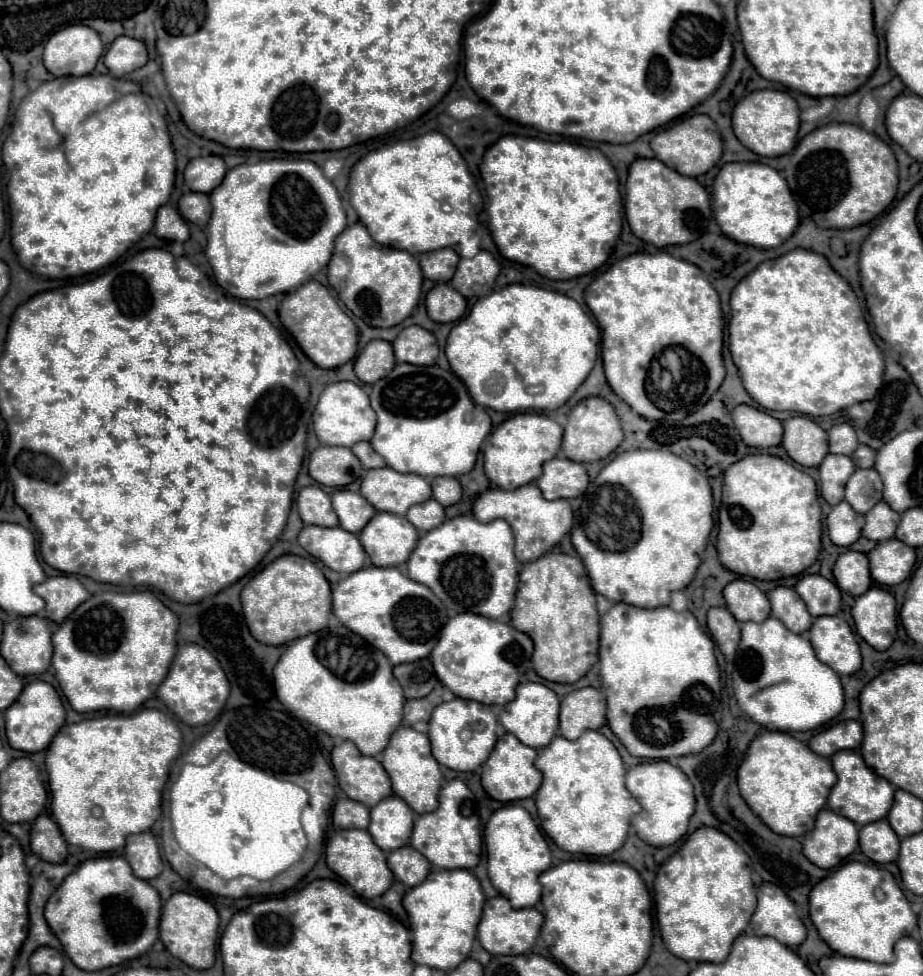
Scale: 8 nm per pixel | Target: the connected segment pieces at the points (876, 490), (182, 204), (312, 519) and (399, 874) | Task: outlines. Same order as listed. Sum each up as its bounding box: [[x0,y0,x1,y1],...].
[[845,469,883,513],[179,193,211,229],[297,487,339,527],[387,845,431,887]]

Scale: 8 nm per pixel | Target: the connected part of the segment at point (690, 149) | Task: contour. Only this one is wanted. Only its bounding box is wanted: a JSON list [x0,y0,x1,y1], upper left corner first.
[651,115,723,177]

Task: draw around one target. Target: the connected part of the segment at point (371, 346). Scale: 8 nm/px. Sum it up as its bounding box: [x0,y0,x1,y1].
[355,341,395,383]

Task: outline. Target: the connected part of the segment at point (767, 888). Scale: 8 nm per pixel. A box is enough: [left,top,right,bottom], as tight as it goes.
[751,883,807,947]

